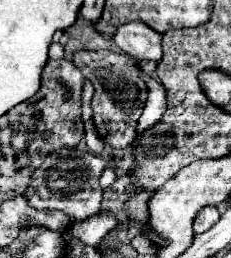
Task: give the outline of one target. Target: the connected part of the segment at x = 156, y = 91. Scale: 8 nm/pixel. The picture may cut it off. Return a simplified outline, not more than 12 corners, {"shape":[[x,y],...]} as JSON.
{"shape":[[145,70],[139,74],[149,84],[145,110],[137,132],[157,124],[165,112],[165,88]]}

